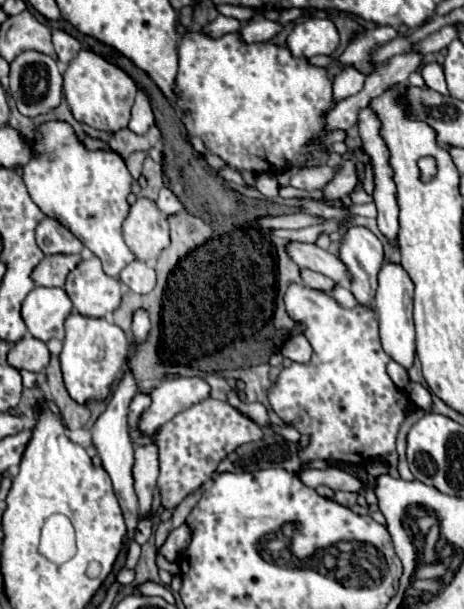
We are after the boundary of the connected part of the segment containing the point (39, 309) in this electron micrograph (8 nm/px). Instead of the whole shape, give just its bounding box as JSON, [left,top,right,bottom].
[21,288,71,342]

